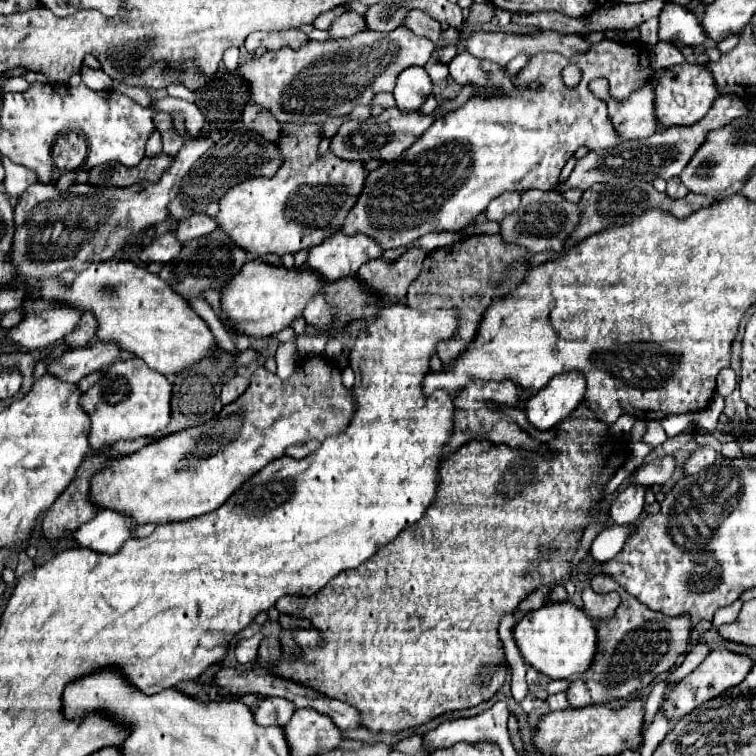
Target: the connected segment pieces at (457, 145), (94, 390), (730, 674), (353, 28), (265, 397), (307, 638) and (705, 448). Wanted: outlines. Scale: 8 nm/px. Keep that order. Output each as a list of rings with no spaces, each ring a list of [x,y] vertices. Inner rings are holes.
[[[601,41],[591,45],[587,53],[575,55],[571,59],[565,59],[557,53],[539,53],[535,55],[523,71],[517,73],[517,89],[511,95],[495,95],[495,97],[471,97],[463,107],[457,111],[445,113],[435,119],[435,123],[411,145],[411,149],[405,149],[401,159],[395,159],[391,163],[383,163],[375,171],[367,175],[363,193],[359,195],[359,201],[353,205],[351,213],[347,215],[347,221],[343,221],[343,233],[367,233],[369,237],[375,237],[383,249],[391,247],[403,247],[407,243],[413,243],[415,239],[435,231],[461,231],[467,227],[477,215],[485,213],[487,205],[507,191],[527,191],[527,189],[541,189],[549,191],[557,187],[557,179],[569,157],[575,155],[575,151],[585,145],[591,151],[609,149],[619,145],[619,137],[615,129],[611,127],[611,121],[607,117],[607,103],[593,95],[589,89],[589,83],[593,79],[607,79],[609,81],[609,95],[613,99],[623,99],[631,95],[637,87],[645,83],[655,83],[663,71],[653,71],[649,65],[649,53],[645,47],[637,43],[617,43],[617,41]],[[565,65],[577,65],[583,71],[583,79],[579,87],[569,89],[565,87],[561,79],[561,69]],[[529,81],[541,81],[541,91],[529,91],[523,85]]]
[[[133,357],[109,365],[105,377],[81,395],[79,405],[91,419],[89,447],[99,451],[117,441],[151,437],[165,429],[171,419],[171,383],[161,373],[143,365],[141,359]]]
[[[715,649],[711,651],[705,661],[693,671],[689,673],[681,683],[677,683],[677,687],[671,691],[671,695],[667,697],[667,701],[663,703],[663,711],[665,711],[665,719],[667,721],[679,721],[681,717],[689,715],[693,709],[697,709],[699,705],[703,705],[705,701],[709,699],[715,699],[719,697],[721,693],[725,693],[727,689],[739,685],[745,675],[751,671],[751,659],[745,657],[745,655],[735,655],[727,649]]]
[[[343,13],[339,15],[331,27],[329,27],[329,37],[351,37],[359,31],[365,29],[365,19],[357,13]]]
[[[323,357],[307,359],[287,381],[281,381],[277,375],[259,367],[253,377],[249,389],[233,401],[231,405],[223,407],[217,417],[211,421],[189,427],[171,435],[165,435],[143,449],[125,455],[123,459],[111,461],[101,471],[91,477],[89,485],[89,499],[99,509],[115,509],[117,513],[127,513],[127,517],[135,517],[139,525],[145,523],[173,523],[173,521],[187,521],[199,517],[203,513],[219,509],[247,477],[255,475],[267,463],[285,455],[285,449],[295,443],[303,443],[307,439],[323,441],[329,435],[343,433],[349,425],[349,419],[355,411],[353,391],[343,387],[341,383],[341,369]]]
[[[295,629],[295,641],[299,647],[315,647],[319,645],[319,631],[317,629]]]
[[[701,445],[701,447],[697,447],[697,449],[691,453],[691,457],[683,463],[683,471],[685,471],[685,475],[695,475],[695,473],[699,473],[701,469],[709,467],[717,457],[719,457],[719,453],[717,453],[711,445]]]

